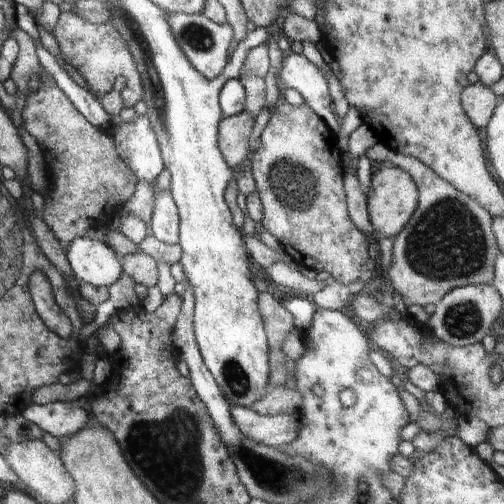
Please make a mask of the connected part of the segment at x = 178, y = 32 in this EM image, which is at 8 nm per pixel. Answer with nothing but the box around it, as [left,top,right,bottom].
[168,13,234,79]

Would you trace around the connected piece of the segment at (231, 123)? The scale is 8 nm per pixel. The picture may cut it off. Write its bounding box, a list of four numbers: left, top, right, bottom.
[219,109,256,170]

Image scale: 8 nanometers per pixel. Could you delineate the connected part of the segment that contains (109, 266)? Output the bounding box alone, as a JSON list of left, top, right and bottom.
[66,237,123,288]

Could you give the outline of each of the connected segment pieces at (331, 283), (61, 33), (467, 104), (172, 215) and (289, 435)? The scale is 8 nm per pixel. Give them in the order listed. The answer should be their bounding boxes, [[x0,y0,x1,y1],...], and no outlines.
[[310,277,364,314],[52,11,143,108],[461,84,496,130],[148,188,179,245],[230,407,303,449]]

